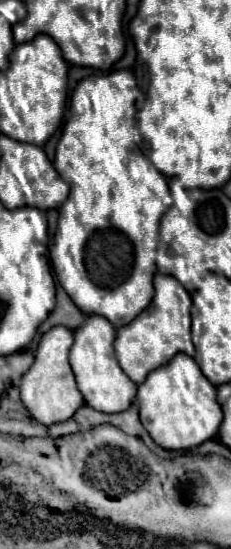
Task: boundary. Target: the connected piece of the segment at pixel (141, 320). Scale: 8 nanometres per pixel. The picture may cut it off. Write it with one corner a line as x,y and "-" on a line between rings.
155,275
155,297
151,305
135,317
129,325
117,329
117,339
115,339
115,351
117,351
117,361
121,369
135,381
137,385
145,381
145,377
161,367
167,365
177,353
187,353
193,357
195,349
191,343
191,295
185,291
185,287
171,275

